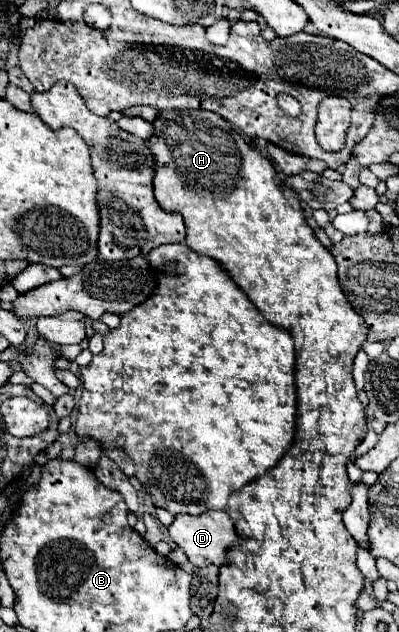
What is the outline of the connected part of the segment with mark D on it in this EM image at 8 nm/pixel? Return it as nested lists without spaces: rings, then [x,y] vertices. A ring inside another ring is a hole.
[[[207,510],[201,516],[189,516],[189,514],[179,514],[175,516],[175,522],[167,528],[171,540],[187,554],[189,562],[195,564],[197,568],[215,564],[215,566],[225,566],[227,552],[239,544],[239,536],[235,532],[235,526],[229,518],[229,514],[223,510]]]

